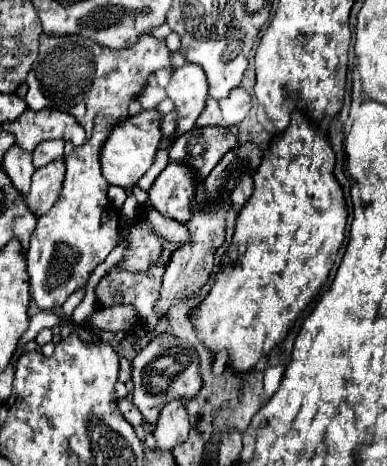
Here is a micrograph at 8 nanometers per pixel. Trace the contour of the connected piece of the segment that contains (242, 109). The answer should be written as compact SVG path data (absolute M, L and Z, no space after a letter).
M239 86L227 98L219 102L223 123L226 126L238 125L251 110L251 96Z

